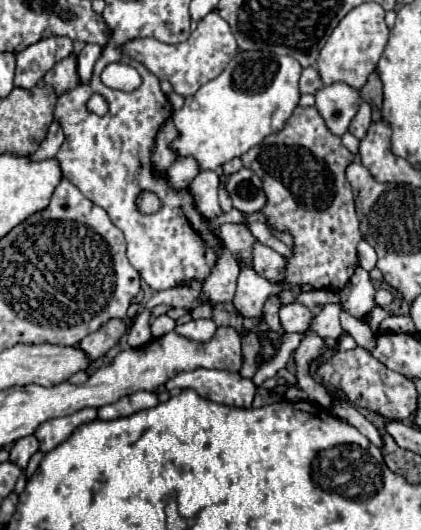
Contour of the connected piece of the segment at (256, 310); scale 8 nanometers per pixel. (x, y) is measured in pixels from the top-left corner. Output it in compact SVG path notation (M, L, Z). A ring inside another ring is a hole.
M241 266L241 274L239 274L239 280L237 280L237 294L233 298L233 304L241 312L241 316L257 318L259 320L257 322L259 336L267 338L269 326L267 326L267 322L263 318L263 304L265 304L265 300L271 294L279 294L281 291L293 287L293 285L269 284L255 270Z

